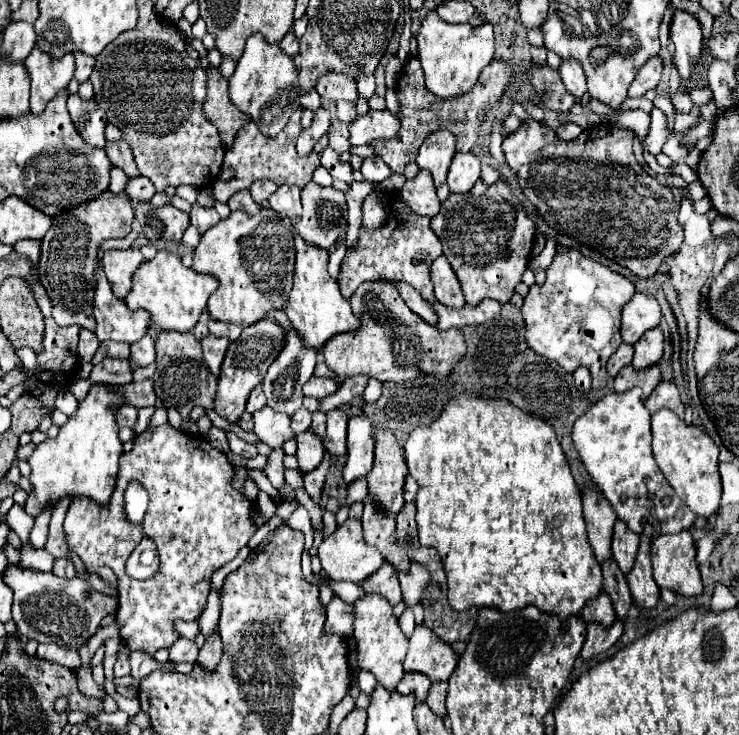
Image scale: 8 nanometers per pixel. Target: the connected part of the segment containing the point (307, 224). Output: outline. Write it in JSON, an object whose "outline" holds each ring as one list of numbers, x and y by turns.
{"outline":[[309,182,301,190,301,202,303,202,303,216,301,222,295,222,295,232,303,236,309,244,315,244,319,248,329,250,341,232,347,230,347,204,345,204,345,194,333,186,325,188,315,182]]}

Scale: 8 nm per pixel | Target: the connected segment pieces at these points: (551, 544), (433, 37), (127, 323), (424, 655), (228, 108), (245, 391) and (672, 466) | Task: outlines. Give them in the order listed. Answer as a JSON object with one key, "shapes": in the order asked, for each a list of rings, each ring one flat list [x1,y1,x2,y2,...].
{"shapes":[[[461,392,455,398,449,400,449,404,443,408,439,418,427,426,417,426,405,444,405,460,409,466,409,474,417,480,419,492,417,492,417,526,419,526,419,540,425,546,433,546,441,558,447,572,447,588,449,588,449,604,453,610,467,610,471,606,493,606,503,612,511,612,515,608,525,606,537,606,541,612,553,612,559,614,561,620,579,614,581,608,589,598,595,598,601,592,601,564,597,562,593,548,587,540,585,532,585,520,581,512,581,494,579,488,571,476,567,458,561,450,561,444,555,436,555,430,551,424,547,424,541,418,535,418,531,414,525,414,515,404,503,398,483,398,475,396,471,392]],[[429,12,425,20,421,22,421,30,417,34,419,42,419,60,425,72,425,84,427,88,441,96,461,96,469,92,481,74,481,70,493,60,493,26,489,22,481,26,471,24,449,24,443,18,439,18,437,12]],[[95,264,95,320,97,320,97,338,115,340,115,342,137,342,151,324,151,318,145,310,131,310,127,304,113,296,111,286,107,284,103,264]],[[415,626,411,634,411,646,405,658,407,672,423,672,431,682,447,680,457,666,457,652,449,642,435,636,427,626]],[[209,66,207,76,209,76,209,82,207,82,209,90,207,90,207,100,203,104,205,116,207,116,207,120,211,120,217,126,223,144,231,146,233,136,239,132,239,128,243,128,243,124,251,122,251,118,247,114,239,112,239,108,235,108,231,104,229,80,219,72,219,68]],[[263,318,247,328,243,328,241,336,229,344,229,350,225,354,225,360,221,364,221,374,217,378,217,394,215,394,215,412,223,416,227,422,237,424,241,420,241,414,245,412,245,404,249,398,249,392,265,378,267,368,275,360,275,356,281,352,285,340,283,328,271,320]],[[661,408,651,414,653,426,653,456,665,474,667,482,673,486,675,494,699,516,711,516,719,508,721,500,721,478,717,470,719,448,715,442,699,428,685,424,673,410]]]}

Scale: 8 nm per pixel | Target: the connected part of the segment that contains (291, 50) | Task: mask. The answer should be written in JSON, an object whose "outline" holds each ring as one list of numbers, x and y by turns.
{"outline":[[289,30,289,32,283,36,283,40,281,40,281,48,283,48,289,56,295,56,295,54,299,52,299,38,295,36,293,30]]}

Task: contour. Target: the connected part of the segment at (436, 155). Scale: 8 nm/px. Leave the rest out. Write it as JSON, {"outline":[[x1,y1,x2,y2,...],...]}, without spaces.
{"outline":[[437,130,423,140,417,154,417,164,419,168,427,168,433,174,435,186,439,186,447,178,447,168,451,166,455,152,455,136,447,130]]}

